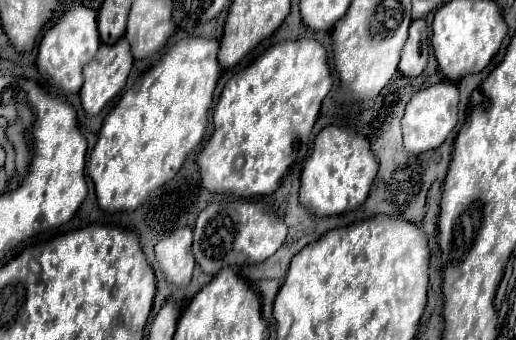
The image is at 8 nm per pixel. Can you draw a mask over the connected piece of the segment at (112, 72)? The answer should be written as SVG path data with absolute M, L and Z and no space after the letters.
M120 38L114 46L100 46L98 54L84 70L84 86L80 90L80 98L86 116L100 114L102 108L120 94L132 64L134 60L126 38Z

